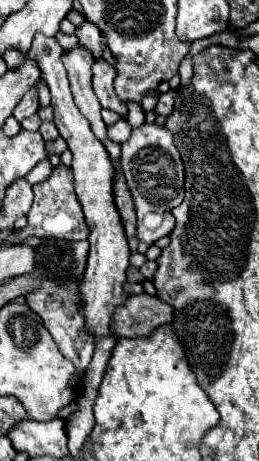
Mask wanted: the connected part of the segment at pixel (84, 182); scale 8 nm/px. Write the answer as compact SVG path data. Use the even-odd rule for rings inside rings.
M37 34L31 50L27 56L39 66L41 70L41 80L49 86L51 92L51 106L55 112L55 126L59 134L65 138L69 144L69 150L73 152L73 176L75 176L75 192L77 198L83 206L83 214L87 220L87 226L91 230L89 234L89 260L87 260L87 270L83 276L81 284L81 298L83 298L83 312L87 320L87 334L91 336L109 336L109 324L111 324L111 314L113 310L123 304L127 298L123 284L127 281L126 270L129 268L129 244L125 230L122 225L121 216L115 202L113 202L113 164L111 158L105 150L105 146L97 140L97 136L91 132L89 122L85 116L81 116L77 104L73 102L71 88L69 88L69 78L63 66L63 54L65 50L59 46L57 38L41 36Z

